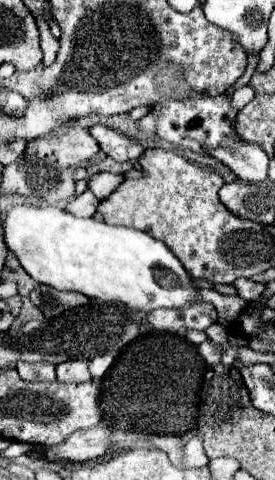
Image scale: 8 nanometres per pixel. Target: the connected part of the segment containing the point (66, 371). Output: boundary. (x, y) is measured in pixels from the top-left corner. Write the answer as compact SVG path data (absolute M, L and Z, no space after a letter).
M63 362L57 366L57 380L59 382L89 382L87 362Z

